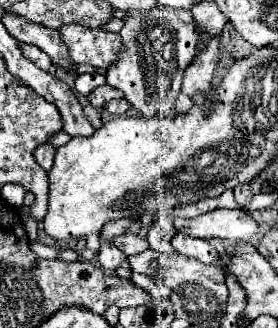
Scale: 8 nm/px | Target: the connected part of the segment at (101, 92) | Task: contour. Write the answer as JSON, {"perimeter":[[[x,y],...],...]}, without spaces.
{"perimeter":[[[105,84],[105,86],[97,86],[87,98],[89,98],[89,102],[93,104],[93,106],[103,106],[107,100],[111,100],[111,98],[121,98],[123,94],[117,90],[117,88],[111,88],[109,84]]]}

